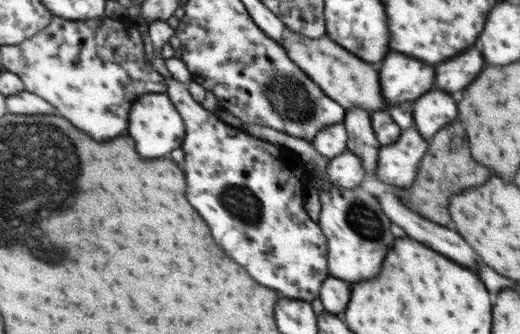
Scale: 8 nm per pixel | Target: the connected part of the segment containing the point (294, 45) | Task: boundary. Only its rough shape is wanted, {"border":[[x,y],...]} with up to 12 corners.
{"border":[[286,28],[290,60],[346,110],[389,112],[378,66]]}

